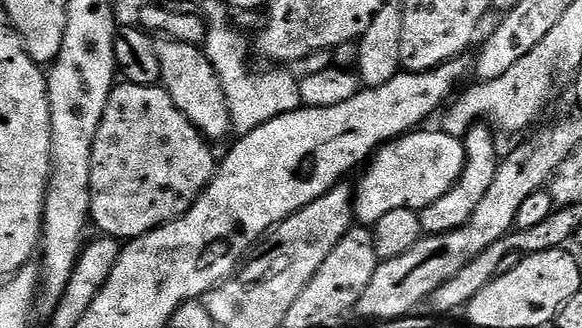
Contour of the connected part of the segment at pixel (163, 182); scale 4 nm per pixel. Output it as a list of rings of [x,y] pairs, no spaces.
[[[114,84],[91,151],[89,215],[92,224],[97,224],[106,237],[132,239],[179,219],[197,202],[217,172],[219,161],[216,156],[213,158],[209,148],[210,142],[175,107],[171,95],[160,84]]]

